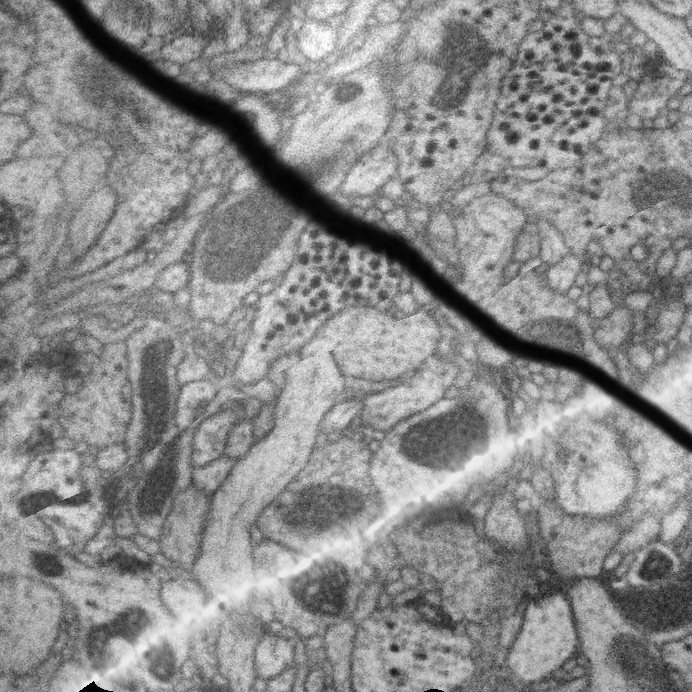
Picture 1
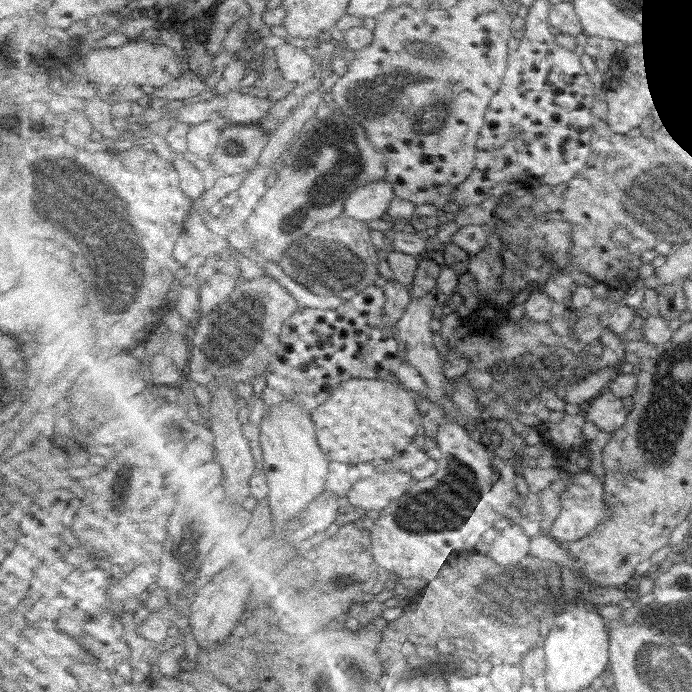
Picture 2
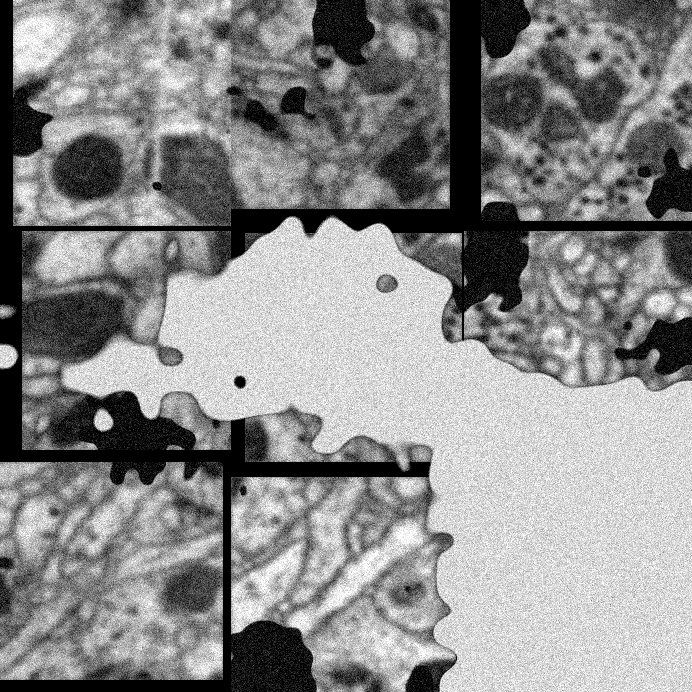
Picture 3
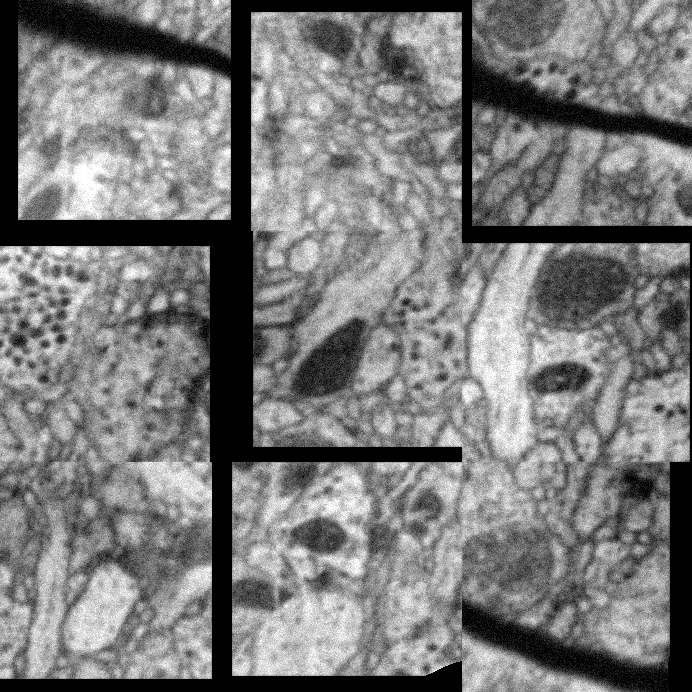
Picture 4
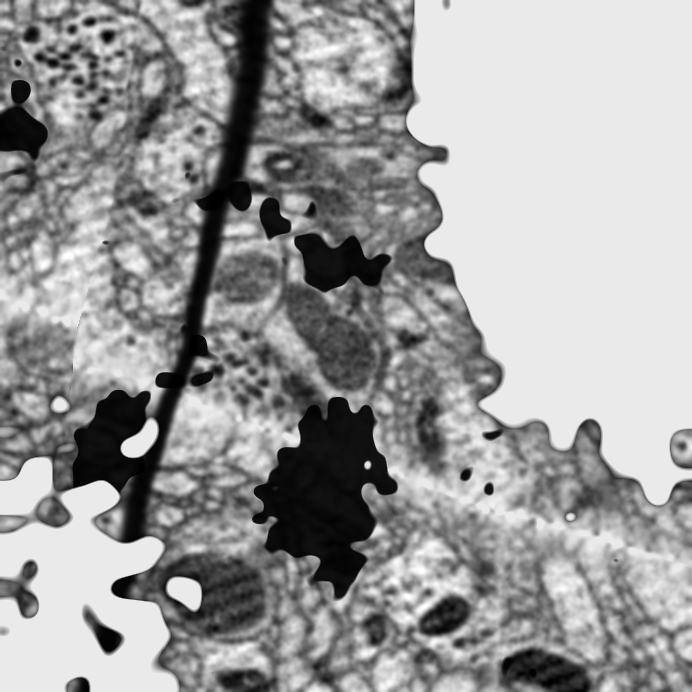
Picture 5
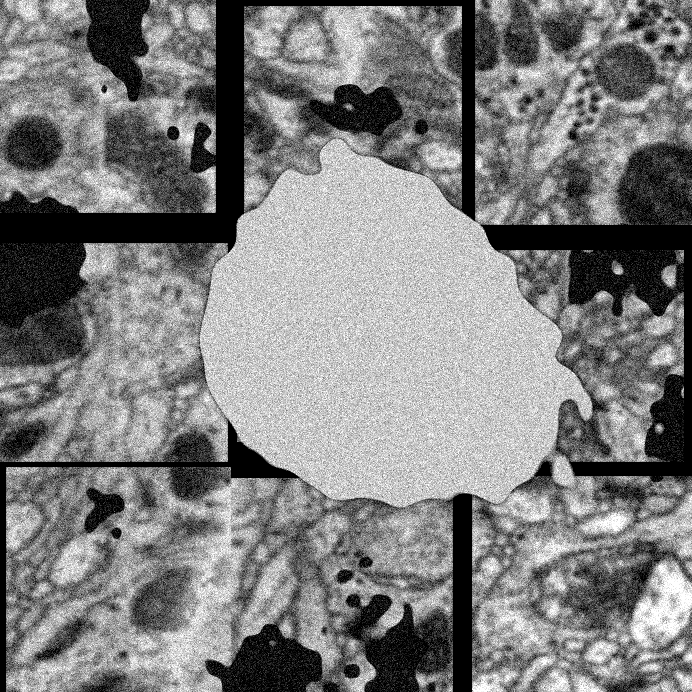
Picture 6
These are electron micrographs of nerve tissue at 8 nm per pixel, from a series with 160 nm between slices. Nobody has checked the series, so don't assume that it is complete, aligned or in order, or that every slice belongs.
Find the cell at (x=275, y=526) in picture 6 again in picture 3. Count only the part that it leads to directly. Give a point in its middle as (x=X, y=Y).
(x=406, y=176)

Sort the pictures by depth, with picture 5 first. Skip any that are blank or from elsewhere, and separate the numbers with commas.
5, 4, 1, 2, 3, 6

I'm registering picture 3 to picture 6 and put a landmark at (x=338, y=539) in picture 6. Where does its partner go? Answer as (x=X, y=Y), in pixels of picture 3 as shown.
(x=365, y=585)

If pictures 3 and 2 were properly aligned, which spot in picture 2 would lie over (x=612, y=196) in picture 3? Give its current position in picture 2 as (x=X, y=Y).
(x=477, y=187)

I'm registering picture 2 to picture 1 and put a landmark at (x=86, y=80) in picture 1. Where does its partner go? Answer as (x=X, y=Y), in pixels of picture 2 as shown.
(x=56, y=193)

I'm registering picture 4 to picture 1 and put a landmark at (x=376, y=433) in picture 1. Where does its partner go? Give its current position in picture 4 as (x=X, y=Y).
(x=645, y=187)

